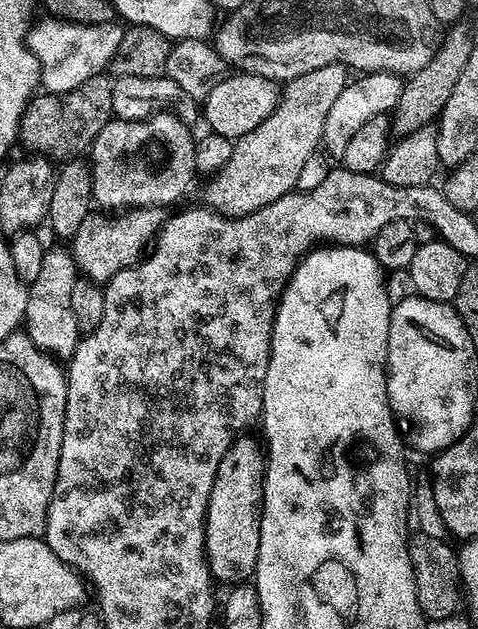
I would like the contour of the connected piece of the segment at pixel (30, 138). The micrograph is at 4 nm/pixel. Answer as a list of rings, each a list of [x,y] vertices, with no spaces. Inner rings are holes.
[[[108,75],[87,78],[70,92],[46,92],[34,95],[21,119],[20,143],[34,153],[47,155],[65,162],[77,158],[80,152],[88,153],[103,126],[114,119],[111,106],[113,80]]]

